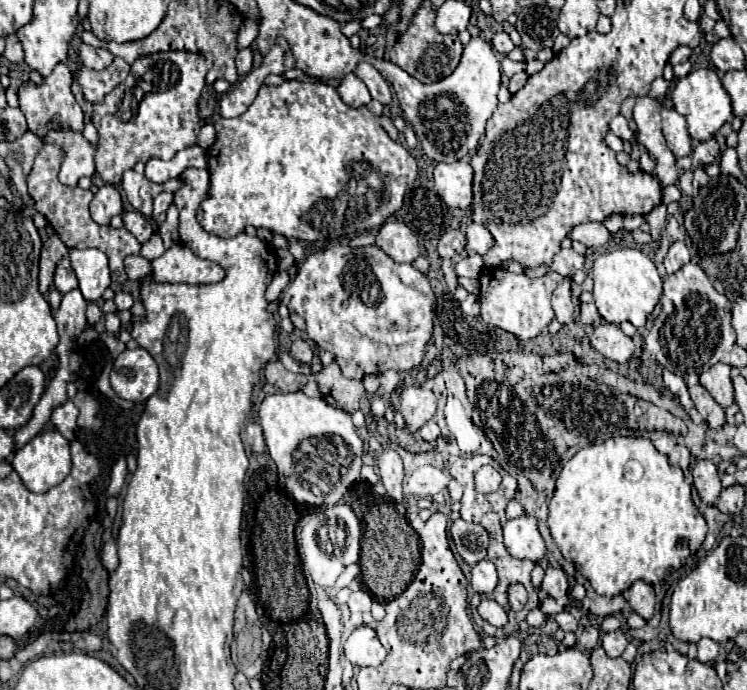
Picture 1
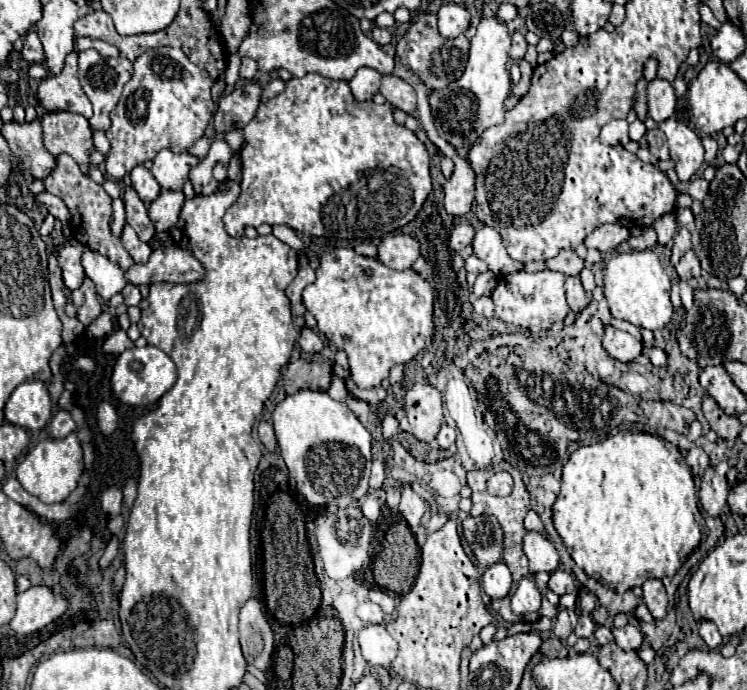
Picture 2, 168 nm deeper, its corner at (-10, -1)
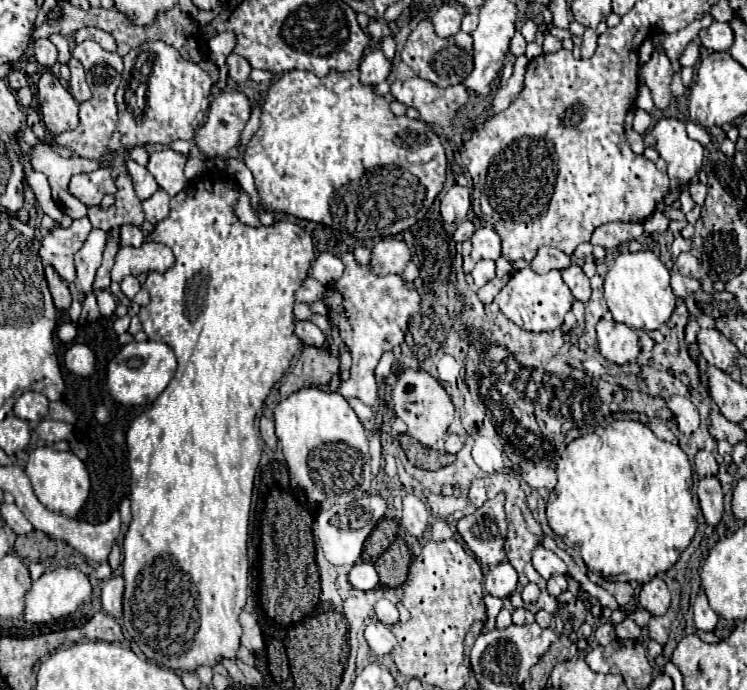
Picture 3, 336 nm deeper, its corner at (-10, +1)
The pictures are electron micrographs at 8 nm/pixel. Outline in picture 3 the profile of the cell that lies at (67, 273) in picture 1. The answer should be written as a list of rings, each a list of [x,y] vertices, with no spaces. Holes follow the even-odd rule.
[[[87,216],[74,220],[72,226],[52,228],[40,246],[40,258],[48,262],[66,282],[74,282],[76,268],[74,268],[74,254],[84,244],[86,236],[92,230],[92,224]]]

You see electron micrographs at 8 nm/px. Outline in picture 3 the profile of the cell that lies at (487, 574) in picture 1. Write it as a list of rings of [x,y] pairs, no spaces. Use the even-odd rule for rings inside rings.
[[[500,562],[494,570],[486,574],[484,586],[496,598],[510,598],[518,586],[518,574],[510,562]]]

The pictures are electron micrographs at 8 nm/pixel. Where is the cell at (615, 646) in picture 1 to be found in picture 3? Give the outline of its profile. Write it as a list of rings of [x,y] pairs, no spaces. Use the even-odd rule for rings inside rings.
[[[626,618],[624,622],[616,624],[616,634],[620,640],[636,640],[636,638],[640,638],[640,628],[636,626],[634,620]]]

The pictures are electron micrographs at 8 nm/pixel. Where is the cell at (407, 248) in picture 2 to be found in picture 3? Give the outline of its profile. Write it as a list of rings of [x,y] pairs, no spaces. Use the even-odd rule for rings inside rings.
[[[388,238],[380,240],[372,248],[372,260],[370,260],[370,270],[376,276],[386,276],[386,274],[402,274],[406,264],[410,262],[412,254],[406,246],[406,242]]]

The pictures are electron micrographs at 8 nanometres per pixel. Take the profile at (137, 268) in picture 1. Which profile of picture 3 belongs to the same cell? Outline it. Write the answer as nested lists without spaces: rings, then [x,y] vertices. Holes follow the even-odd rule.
[[[120,226],[118,242],[122,246],[140,246],[144,242],[144,234],[138,226]]]

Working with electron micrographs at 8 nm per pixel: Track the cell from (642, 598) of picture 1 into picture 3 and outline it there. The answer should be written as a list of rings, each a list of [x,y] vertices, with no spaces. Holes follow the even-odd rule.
[[[656,576],[642,586],[638,600],[652,616],[662,616],[670,606],[670,590],[666,588],[666,582]]]

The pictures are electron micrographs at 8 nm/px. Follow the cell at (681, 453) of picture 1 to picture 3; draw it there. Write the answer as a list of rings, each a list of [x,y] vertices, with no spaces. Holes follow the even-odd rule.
[[[700,450],[696,454],[694,464],[696,464],[696,474],[700,478],[704,478],[704,476],[716,476],[718,474],[718,462],[716,462],[714,454],[708,452],[708,450]]]

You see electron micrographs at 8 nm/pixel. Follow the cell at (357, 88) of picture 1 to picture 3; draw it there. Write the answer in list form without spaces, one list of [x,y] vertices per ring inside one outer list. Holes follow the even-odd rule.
[[[372,50],[360,62],[360,80],[362,84],[380,84],[390,74],[390,60],[382,54],[382,50]]]

